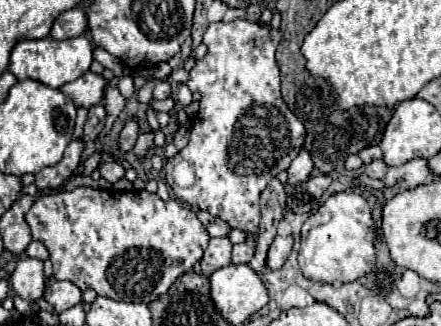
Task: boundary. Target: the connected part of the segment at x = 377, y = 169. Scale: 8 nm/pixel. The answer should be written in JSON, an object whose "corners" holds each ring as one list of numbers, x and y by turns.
{"corners":[[375,159,375,161,371,161,371,163,365,167,365,173,367,173,371,179,383,179,385,171,387,171,387,165,385,165,383,159]]}

